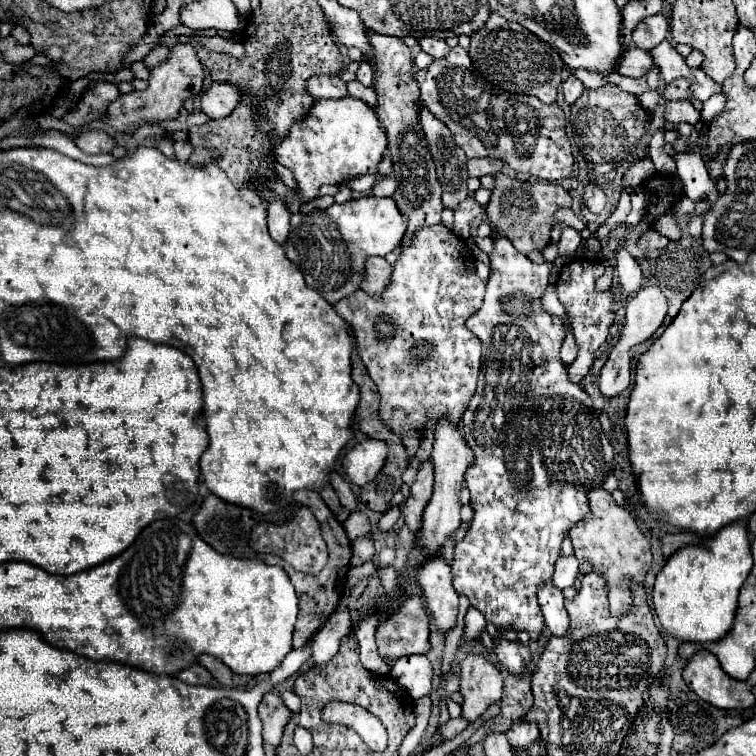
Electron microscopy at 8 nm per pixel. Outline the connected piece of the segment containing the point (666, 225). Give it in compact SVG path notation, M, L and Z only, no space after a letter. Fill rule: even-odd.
M662 216L656 226L654 226L662 236L670 238L670 240L680 240L680 226L676 224L674 216Z

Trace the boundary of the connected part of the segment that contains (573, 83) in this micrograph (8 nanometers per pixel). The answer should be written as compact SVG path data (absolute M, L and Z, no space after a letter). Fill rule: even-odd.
M568 76L568 80L562 84L562 94L564 94L564 100L568 102L568 104L574 104L576 100L578 100L578 96L582 94L582 90L584 90L584 86L582 86L582 82L576 78L576 76Z

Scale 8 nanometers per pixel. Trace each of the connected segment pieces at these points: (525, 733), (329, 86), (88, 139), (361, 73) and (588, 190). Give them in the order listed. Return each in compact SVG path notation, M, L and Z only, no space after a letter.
M514 718L510 730L506 732L506 736L508 736L508 742L510 742L512 746L522 746L522 748L526 748L532 740L538 738L538 724L528 722L528 720L524 720L524 718Z
M326 74L308 78L306 92L310 96L314 96L316 100L318 98L344 98L344 96L348 96L346 84L338 76L326 76Z
M80 130L74 142L86 154L110 152L114 148L114 138L102 130Z
M364 60L364 62L360 62L360 68L358 68L358 72L356 72L356 76L358 76L358 82L362 82L364 86L372 86L372 74L374 70L372 70L372 66Z
M588 182L586 188L584 188L584 194L582 194L582 200L586 204L586 208L592 212L592 214L600 214L604 204L606 204L606 194L602 188L598 188L596 184Z

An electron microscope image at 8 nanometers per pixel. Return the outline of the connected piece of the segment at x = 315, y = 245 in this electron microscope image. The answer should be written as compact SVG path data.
M362 196L344 204L332 204L326 210L292 214L286 256L300 268L312 290L316 290L326 302L336 304L358 288L366 258L386 256L396 250L404 232L406 220L392 198Z

